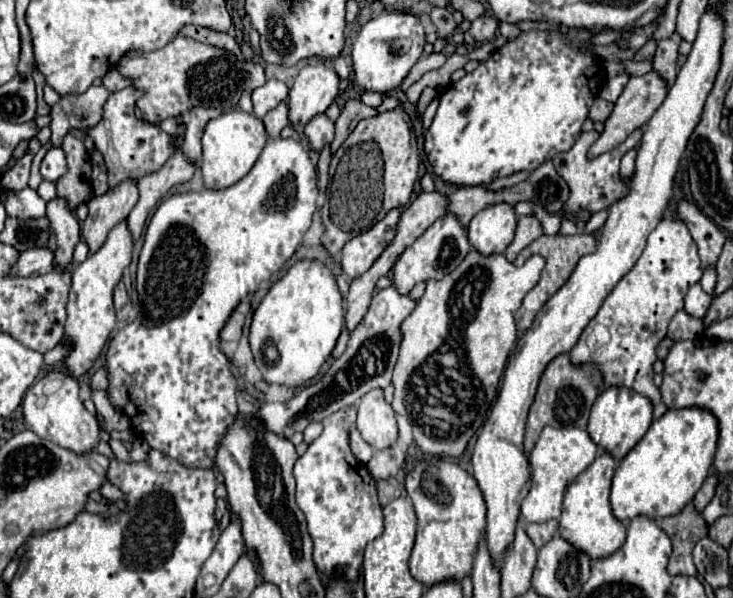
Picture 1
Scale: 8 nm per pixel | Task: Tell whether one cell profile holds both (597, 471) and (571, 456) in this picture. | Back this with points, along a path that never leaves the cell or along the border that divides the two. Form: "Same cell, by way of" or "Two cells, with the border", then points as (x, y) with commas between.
Two cells, with the border (559, 519), (567, 487), (594, 462), (600, 450)

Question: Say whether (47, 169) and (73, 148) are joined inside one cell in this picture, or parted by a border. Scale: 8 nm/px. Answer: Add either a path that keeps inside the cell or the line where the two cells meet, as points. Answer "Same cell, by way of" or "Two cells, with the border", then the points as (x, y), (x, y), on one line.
Two cells, with the border (55, 183), (58, 183), (58, 180), (61, 179), (62, 176), (65, 176), (67, 172), (67, 160), (66, 155), (62, 150), (62, 147)

